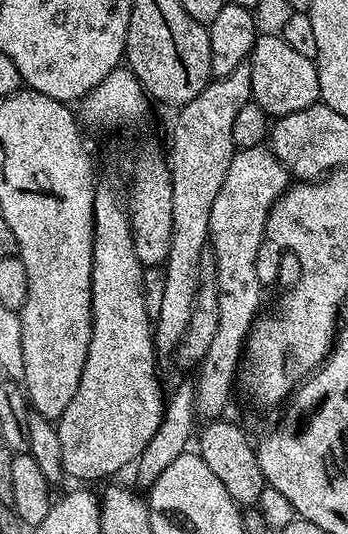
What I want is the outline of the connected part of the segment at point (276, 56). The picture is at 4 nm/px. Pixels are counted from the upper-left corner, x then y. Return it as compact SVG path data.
M260 35L247 61L251 68L252 101L259 103L266 114L280 116L318 105L321 93L316 61L295 52L295 48L279 36Z

